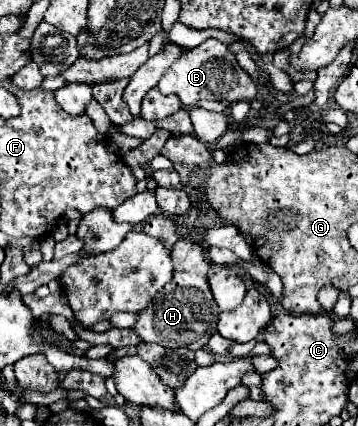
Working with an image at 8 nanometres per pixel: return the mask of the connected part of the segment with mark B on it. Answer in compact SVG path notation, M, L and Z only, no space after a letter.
M207 39L191 51L185 51L159 79L159 91L163 95L177 95L185 107L195 105L201 99L221 101L251 101L257 97L257 85L249 79L249 75L239 67L235 55L217 39Z

